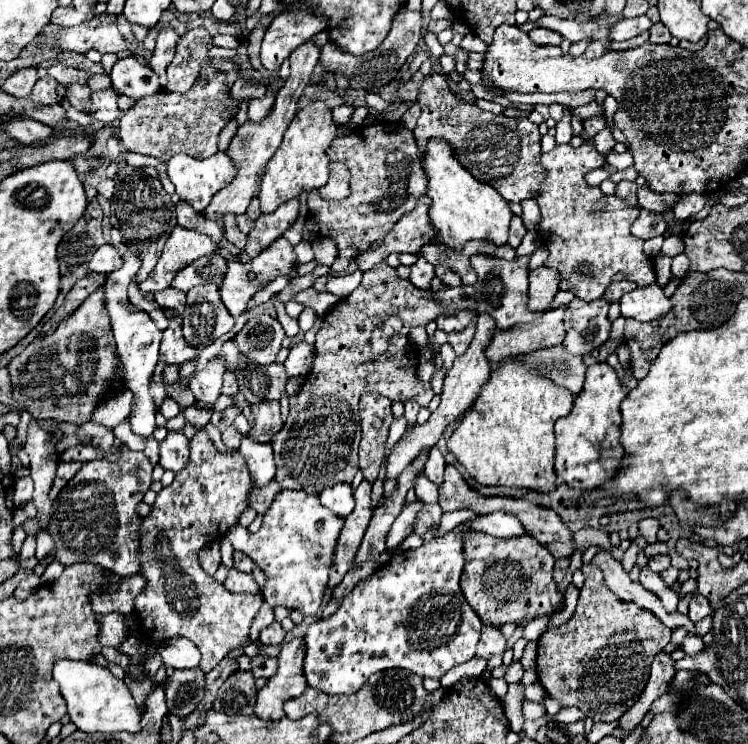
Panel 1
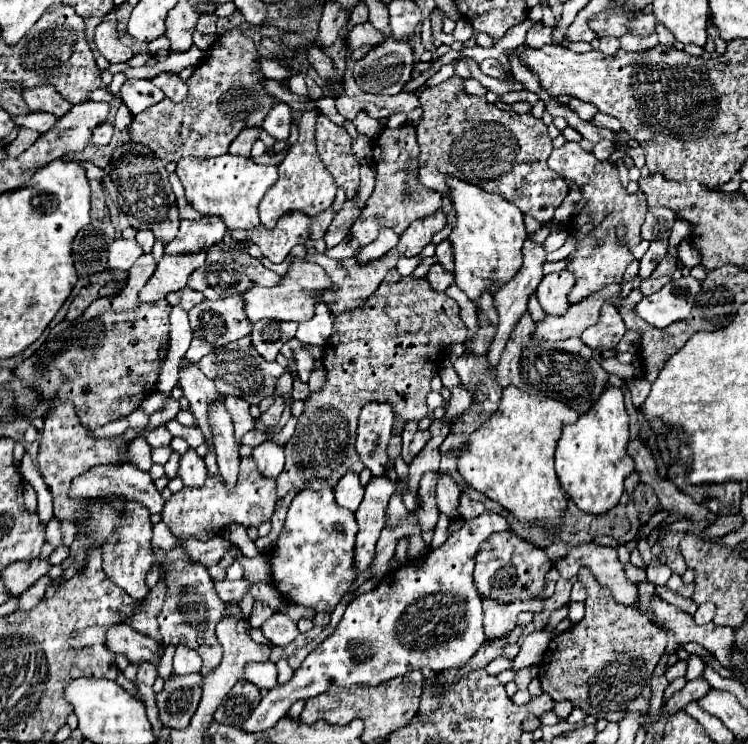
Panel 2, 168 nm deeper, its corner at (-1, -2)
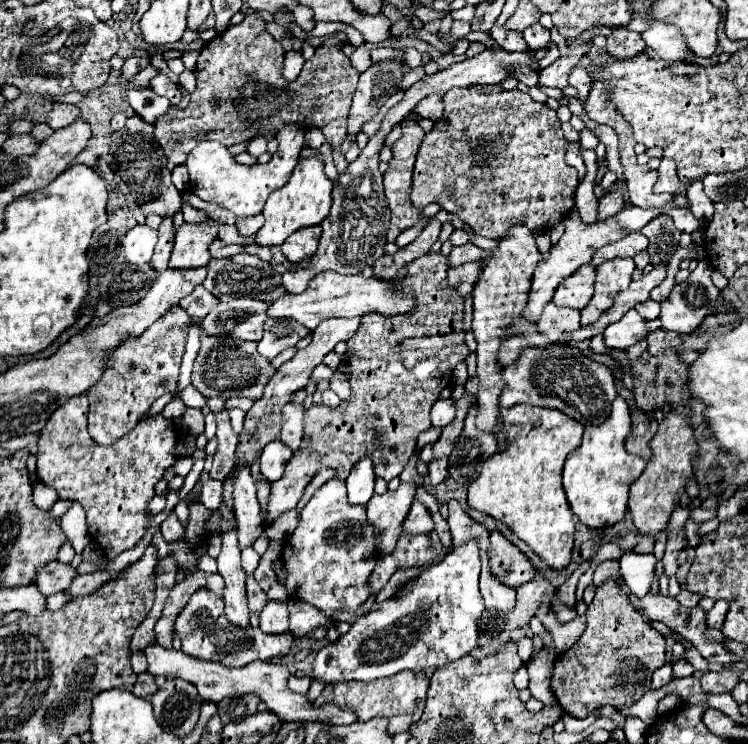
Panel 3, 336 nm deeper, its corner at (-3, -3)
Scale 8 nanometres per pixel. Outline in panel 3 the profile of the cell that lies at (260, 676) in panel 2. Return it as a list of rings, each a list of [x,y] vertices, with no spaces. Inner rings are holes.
[[[160,644],[148,646],[144,650],[144,654],[148,658],[148,672],[150,674],[154,674],[154,676],[164,674],[164,676],[172,676],[172,678],[182,678],[182,680],[194,684],[204,702],[218,704],[220,700],[224,700],[228,696],[240,696],[240,694],[254,692],[262,698],[262,702],[268,706],[268,710],[284,722],[302,722],[302,724],[304,722],[326,722],[326,724],[336,724],[336,726],[346,726],[346,724],[358,722],[358,716],[348,708],[340,708],[336,704],[324,704],[320,708],[314,708],[314,704],[306,696],[300,696],[300,694],[288,690],[286,680],[288,680],[290,672],[284,664],[272,664],[272,662],[258,660],[258,662],[252,662],[242,668],[230,668],[220,662],[192,658],[180,650],[166,650]]]

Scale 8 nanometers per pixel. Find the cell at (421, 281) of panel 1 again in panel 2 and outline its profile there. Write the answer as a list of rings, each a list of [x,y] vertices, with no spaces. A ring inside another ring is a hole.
[[[434,263],[426,275],[426,281],[430,283],[430,287],[434,291],[446,291],[446,287],[454,283],[454,275],[446,273],[446,269],[442,269],[442,265]]]

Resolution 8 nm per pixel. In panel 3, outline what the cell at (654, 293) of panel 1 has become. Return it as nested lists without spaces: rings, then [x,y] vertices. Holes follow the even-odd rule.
[[[700,260],[688,280],[674,286],[670,298],[660,304],[664,330],[692,334],[704,322],[720,294],[720,290],[712,284],[712,270],[714,268],[708,260]]]

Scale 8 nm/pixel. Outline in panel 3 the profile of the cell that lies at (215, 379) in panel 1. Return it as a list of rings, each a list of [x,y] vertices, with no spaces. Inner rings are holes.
[[[240,466],[240,470],[234,472],[234,514],[238,522],[238,538],[240,548],[252,546],[254,540],[260,538],[264,532],[262,516],[260,516],[260,504],[256,498],[256,482],[250,476],[248,466]]]

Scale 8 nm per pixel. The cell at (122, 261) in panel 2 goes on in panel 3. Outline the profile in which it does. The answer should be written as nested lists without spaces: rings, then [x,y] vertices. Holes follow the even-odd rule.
[[[136,224],[132,230],[128,230],[128,234],[122,240],[126,260],[130,264],[136,264],[136,266],[150,262],[156,242],[158,242],[158,232],[156,230],[152,230],[146,224]]]

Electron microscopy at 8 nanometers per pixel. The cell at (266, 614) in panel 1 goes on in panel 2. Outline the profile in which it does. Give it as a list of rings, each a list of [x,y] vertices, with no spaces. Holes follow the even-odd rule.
[[[254,605],[252,613],[250,613],[250,625],[252,625],[254,629],[262,627],[262,625],[272,617],[272,613],[274,613],[274,611],[272,611],[268,605]]]

